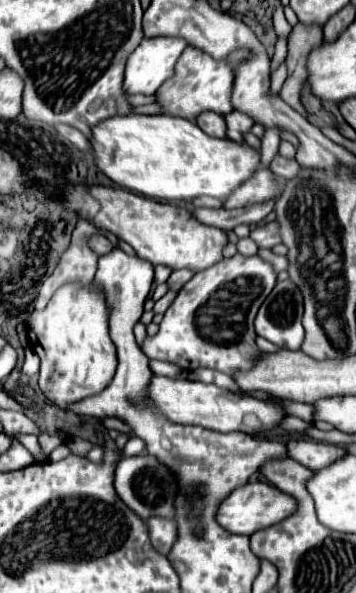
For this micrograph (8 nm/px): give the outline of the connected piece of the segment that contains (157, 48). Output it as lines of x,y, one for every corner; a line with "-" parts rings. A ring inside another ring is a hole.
179,37
143,39
127,59
123,89
131,95
155,95
175,75
175,63
185,47
187,41

